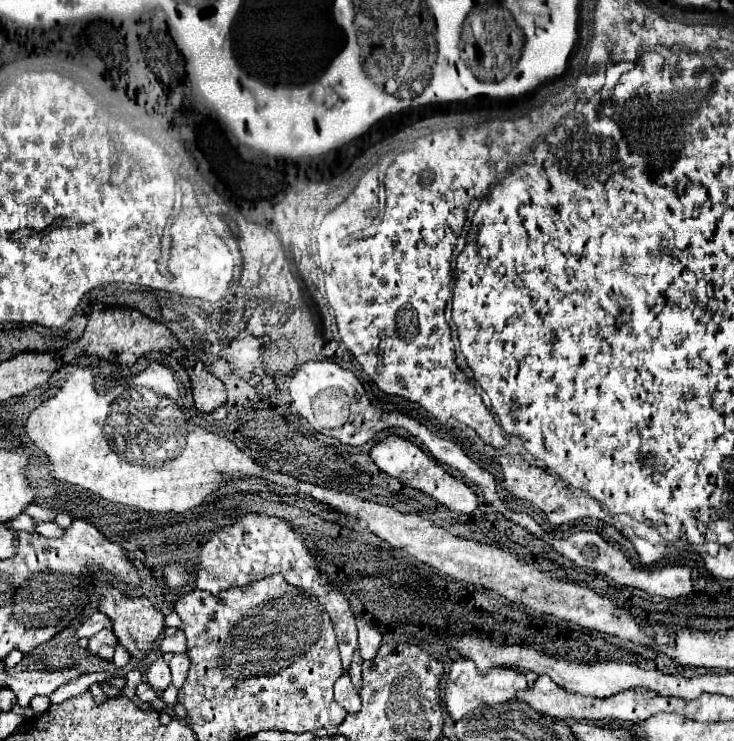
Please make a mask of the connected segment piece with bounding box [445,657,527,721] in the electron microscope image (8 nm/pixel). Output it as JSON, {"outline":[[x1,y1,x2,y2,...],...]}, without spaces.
{"outline":[[459,657,451,665,451,671,449,671,449,679,447,679,447,685,445,685,445,705,447,705,447,711,449,711,451,719,459,721,467,713,477,709,481,703,483,705,509,703,509,701,515,699,517,691,525,691,525,689,527,689,527,679,525,679,523,673,517,673,515,669,497,667,497,669,489,669,489,673,481,673,471,659]]}

